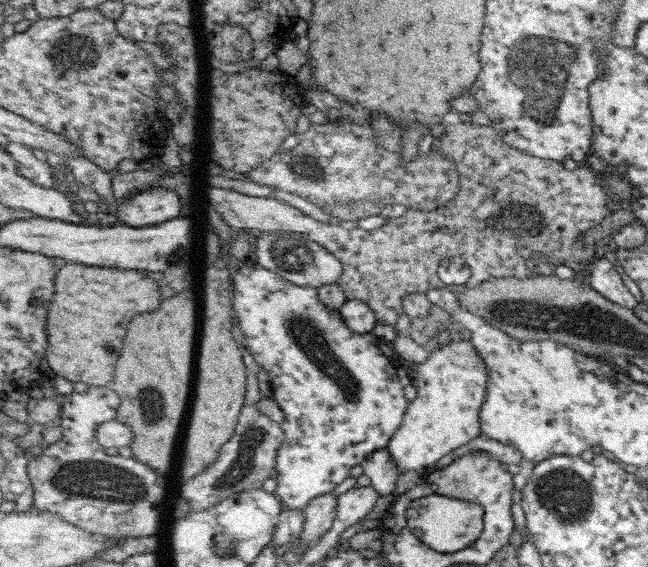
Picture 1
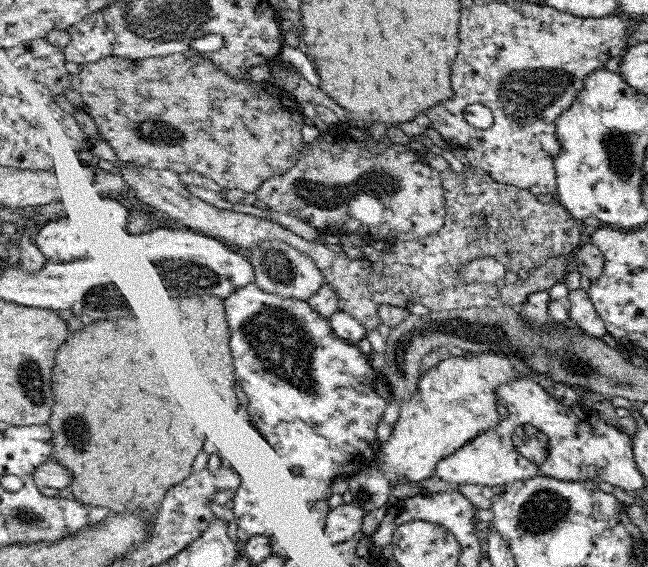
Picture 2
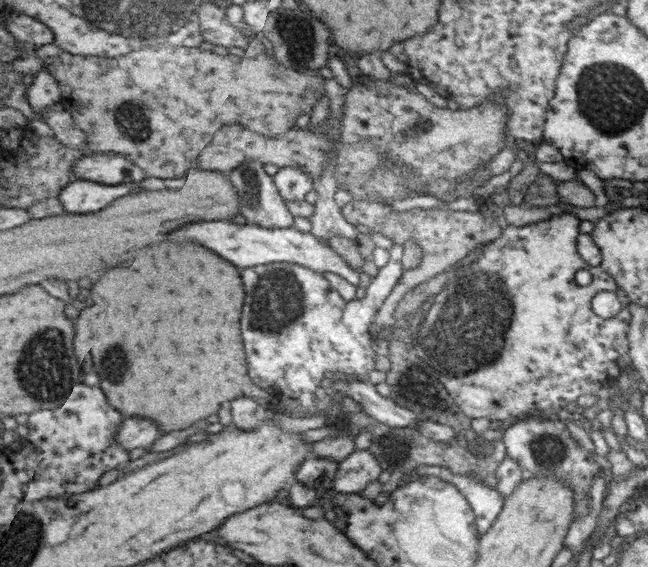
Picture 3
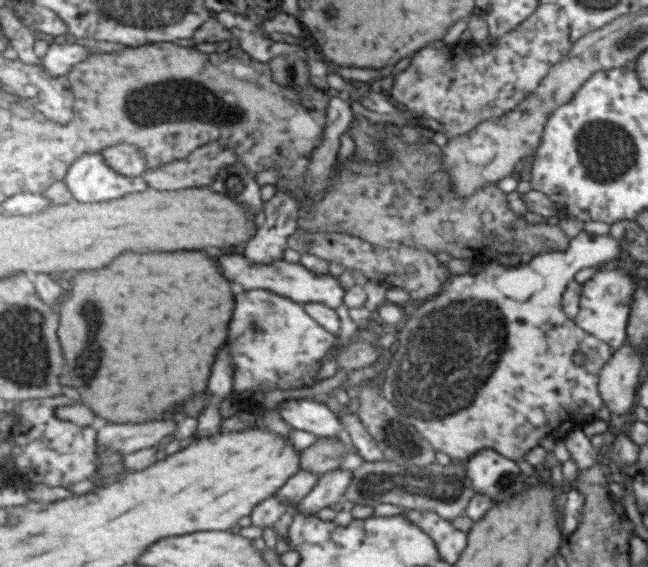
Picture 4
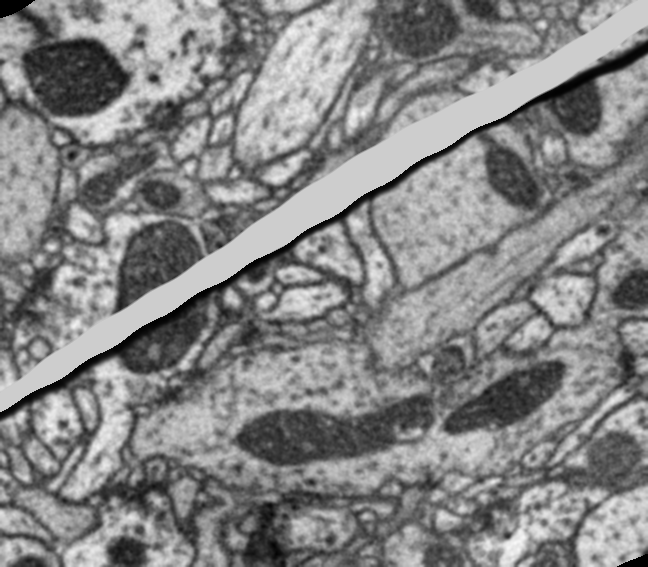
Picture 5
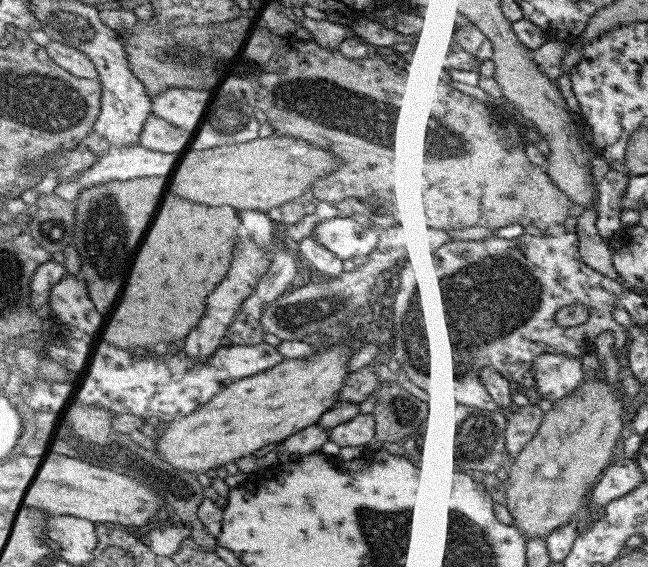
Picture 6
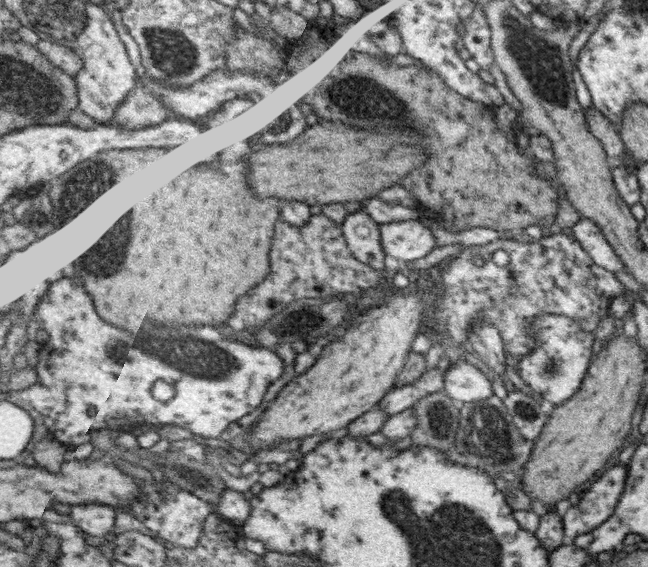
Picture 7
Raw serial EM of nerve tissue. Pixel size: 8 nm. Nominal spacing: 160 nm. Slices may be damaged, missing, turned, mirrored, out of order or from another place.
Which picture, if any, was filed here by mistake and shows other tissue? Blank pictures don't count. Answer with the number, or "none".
none

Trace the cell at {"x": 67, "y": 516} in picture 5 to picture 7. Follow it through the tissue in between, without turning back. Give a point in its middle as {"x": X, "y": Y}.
{"x": 645, "y": 133}

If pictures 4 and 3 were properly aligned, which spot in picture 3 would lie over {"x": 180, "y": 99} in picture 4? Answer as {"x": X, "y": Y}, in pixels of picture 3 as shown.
{"x": 179, "y": 101}

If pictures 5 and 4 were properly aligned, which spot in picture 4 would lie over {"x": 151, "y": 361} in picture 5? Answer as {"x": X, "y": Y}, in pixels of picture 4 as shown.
{"x": 496, "y": 300}

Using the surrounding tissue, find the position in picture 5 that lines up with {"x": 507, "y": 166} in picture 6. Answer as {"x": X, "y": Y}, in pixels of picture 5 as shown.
{"x": 203, "y": 445}

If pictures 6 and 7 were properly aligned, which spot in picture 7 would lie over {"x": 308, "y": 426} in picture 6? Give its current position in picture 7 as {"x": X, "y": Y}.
{"x": 342, "y": 427}

